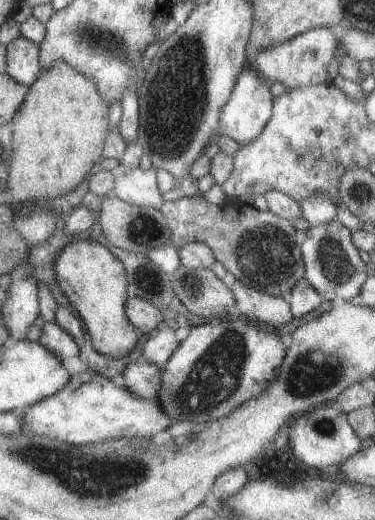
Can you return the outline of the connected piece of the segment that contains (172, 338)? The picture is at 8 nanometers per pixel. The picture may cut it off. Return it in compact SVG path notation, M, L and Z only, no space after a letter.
M173 328L154 332L141 348L141 360L162 368L179 345Z

